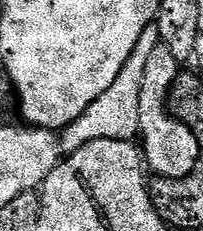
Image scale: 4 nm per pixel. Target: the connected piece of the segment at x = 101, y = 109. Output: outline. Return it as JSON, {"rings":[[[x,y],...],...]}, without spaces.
{"rings":[[[155,22],[145,26],[133,46],[126,62],[122,64],[115,82],[101,94],[97,101],[91,102],[84,114],[74,120],[69,127],[62,129],[59,146],[64,155],[75,153],[83,145],[93,141],[134,141],[138,137],[140,128],[140,81],[145,70],[146,60],[150,51],[155,50],[160,40],[160,28]]]}

